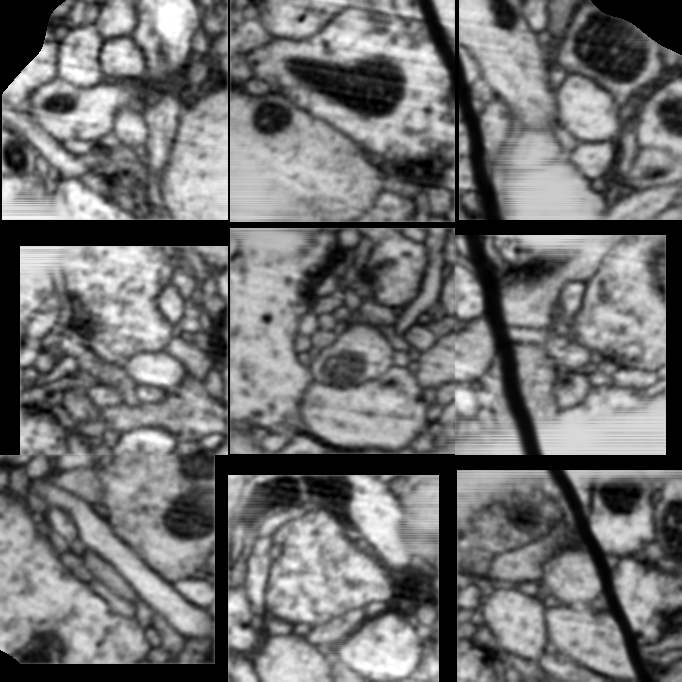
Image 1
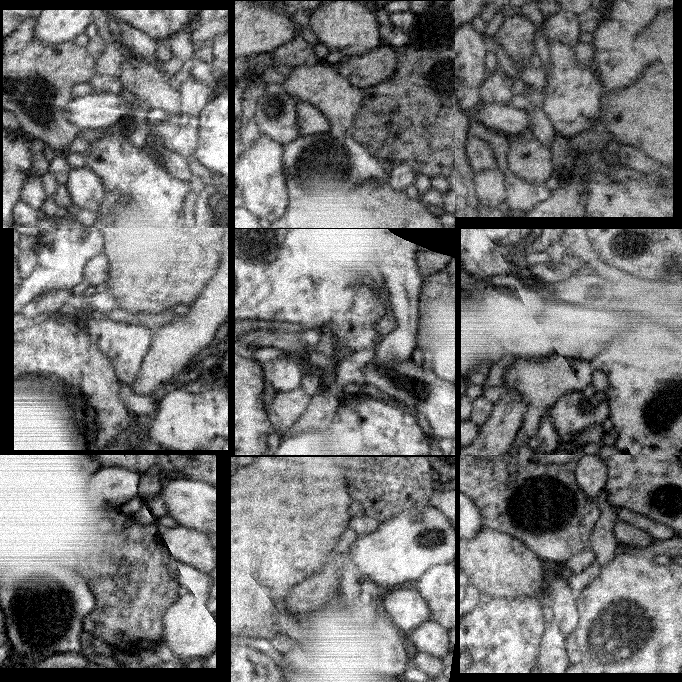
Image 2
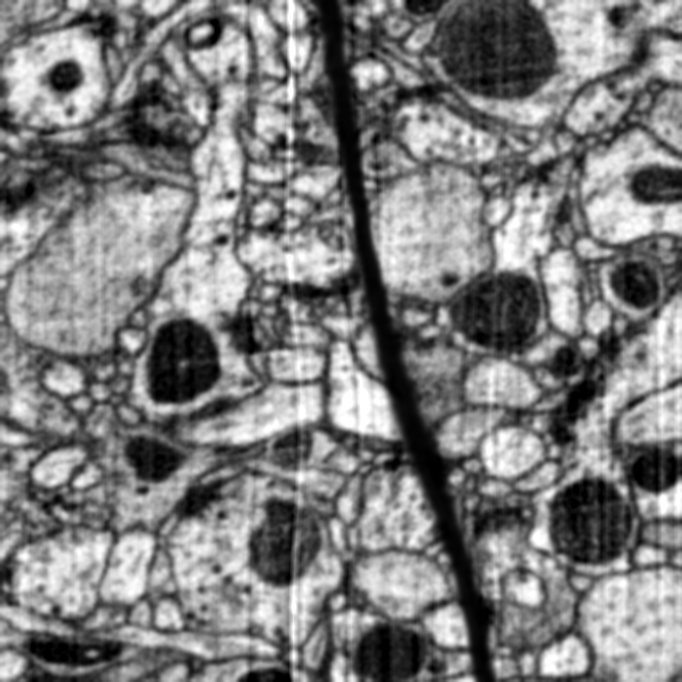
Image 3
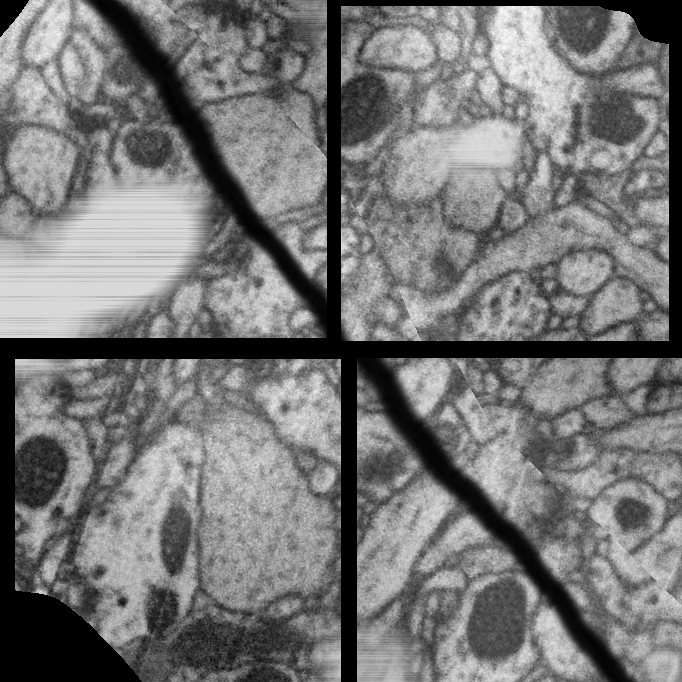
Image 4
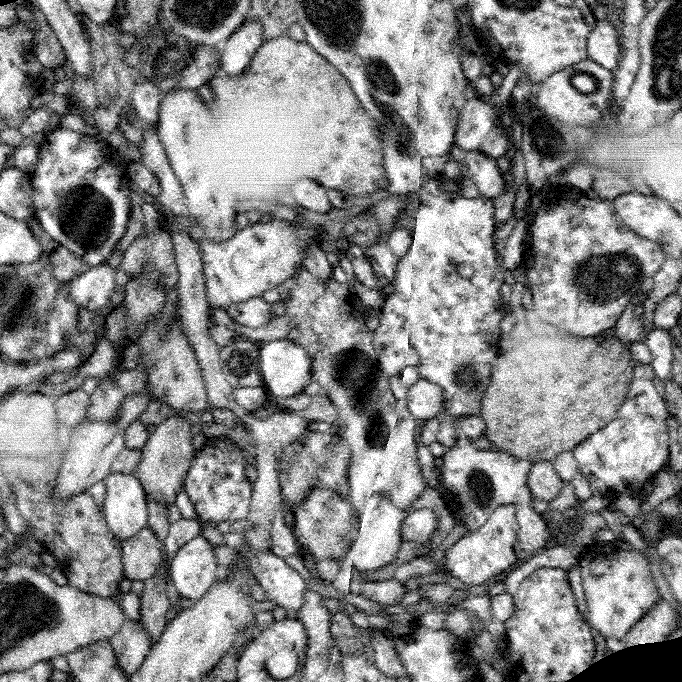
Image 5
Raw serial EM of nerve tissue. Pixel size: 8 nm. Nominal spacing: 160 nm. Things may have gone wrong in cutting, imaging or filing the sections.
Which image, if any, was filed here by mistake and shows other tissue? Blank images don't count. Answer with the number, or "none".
none

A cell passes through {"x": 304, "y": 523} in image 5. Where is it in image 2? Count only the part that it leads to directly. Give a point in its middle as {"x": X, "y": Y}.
{"x": 378, "y": 63}

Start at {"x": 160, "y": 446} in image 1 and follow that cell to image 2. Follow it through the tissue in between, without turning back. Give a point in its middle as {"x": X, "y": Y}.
{"x": 64, "y": 15}

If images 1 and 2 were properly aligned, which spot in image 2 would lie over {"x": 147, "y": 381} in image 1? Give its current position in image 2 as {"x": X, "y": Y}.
{"x": 69, "y": 98}

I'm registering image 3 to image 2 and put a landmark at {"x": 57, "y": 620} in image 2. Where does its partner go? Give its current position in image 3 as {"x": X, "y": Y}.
{"x": 575, "y": 519}

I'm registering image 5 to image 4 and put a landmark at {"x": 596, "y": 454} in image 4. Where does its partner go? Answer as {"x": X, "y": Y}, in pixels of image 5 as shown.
{"x": 88, "y": 436}

